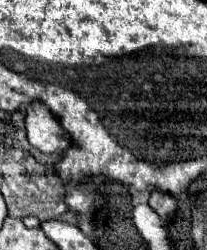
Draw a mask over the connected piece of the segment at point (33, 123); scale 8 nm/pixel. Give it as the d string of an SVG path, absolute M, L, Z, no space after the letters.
M38 103L36 107L28 107L26 111L26 131L28 131L28 141L42 153L56 153L62 155L70 139L62 125L52 117L50 109L44 103Z

